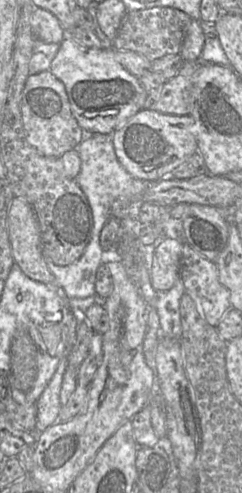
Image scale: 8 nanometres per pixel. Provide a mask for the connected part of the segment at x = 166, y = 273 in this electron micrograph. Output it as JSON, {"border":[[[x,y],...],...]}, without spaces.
{"border":[[[165,238],[156,247],[150,270],[151,284],[155,291],[170,290],[180,280],[183,244]]]}

